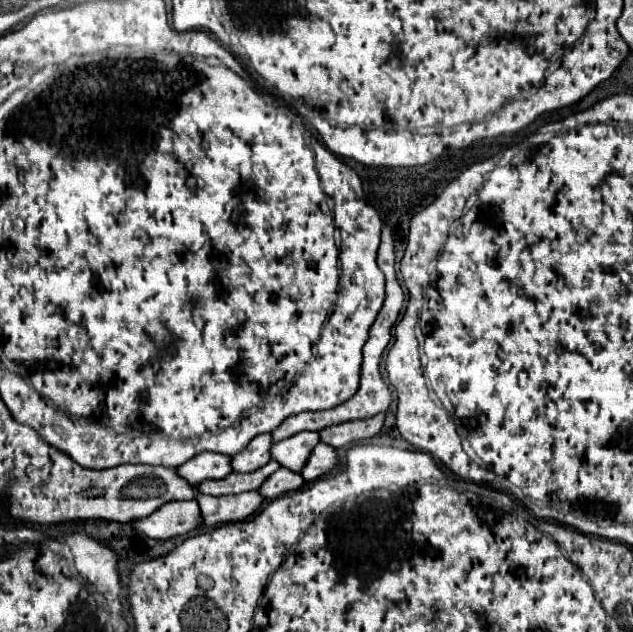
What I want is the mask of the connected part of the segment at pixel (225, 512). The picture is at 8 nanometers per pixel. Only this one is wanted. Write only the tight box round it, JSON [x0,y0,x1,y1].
[197,490,265,526]

